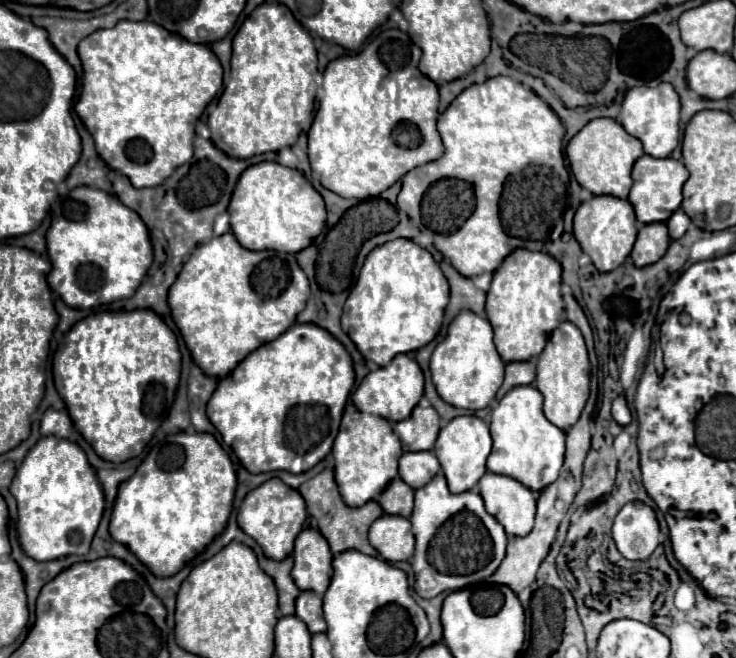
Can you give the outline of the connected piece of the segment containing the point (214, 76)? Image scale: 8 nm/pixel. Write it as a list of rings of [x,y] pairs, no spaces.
[[[119,21],[111,29],[99,29],[79,43],[77,53],[83,63],[83,87],[75,111],[93,135],[97,153],[111,169],[129,177],[133,187],[161,185],[193,155],[195,123],[223,85],[217,55],[209,45],[191,43],[151,21]]]

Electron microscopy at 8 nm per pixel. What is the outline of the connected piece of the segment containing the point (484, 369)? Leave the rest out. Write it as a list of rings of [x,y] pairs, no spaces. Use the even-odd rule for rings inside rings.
[[[467,309],[449,323],[447,335],[431,355],[431,377],[437,393],[449,405],[463,409],[477,411],[487,407],[503,383],[503,371],[505,363],[493,345],[491,323]]]

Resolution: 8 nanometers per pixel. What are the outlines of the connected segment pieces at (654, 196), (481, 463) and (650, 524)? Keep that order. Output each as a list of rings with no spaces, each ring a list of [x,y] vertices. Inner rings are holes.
[[[643,155],[633,165],[633,187],[629,193],[629,201],[635,207],[635,215],[639,223],[655,223],[655,221],[667,221],[673,211],[681,205],[681,189],[683,183],[689,179],[689,171],[685,165],[673,157],[655,159],[651,155]]]
[[[475,415],[455,417],[439,431],[433,453],[437,455],[437,459],[441,463],[441,469],[443,469],[443,475],[447,479],[447,485],[449,485],[451,493],[469,491],[487,473],[485,461],[487,461],[487,455],[491,453],[489,425],[483,419],[475,417]]]
[[[641,501],[627,503],[617,513],[611,535],[625,559],[647,559],[659,545],[659,525],[655,511]]]

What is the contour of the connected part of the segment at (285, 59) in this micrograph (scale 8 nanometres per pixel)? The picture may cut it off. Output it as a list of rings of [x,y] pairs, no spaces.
[[[267,1],[259,7],[253,9],[253,13],[245,19],[243,27],[237,31],[235,39],[233,39],[233,53],[231,58],[231,79],[227,83],[227,87],[223,89],[215,109],[209,113],[209,119],[207,119],[207,125],[209,125],[209,131],[211,131],[211,141],[223,151],[227,153],[229,157],[237,157],[237,159],[249,159],[251,155],[259,155],[259,153],[267,153],[267,151],[279,151],[283,147],[291,147],[297,137],[303,130],[306,130],[309,136],[309,129],[313,125],[313,119],[315,119],[315,113],[319,109],[319,101],[323,97],[323,73],[325,71],[318,71],[317,69],[317,51],[315,51],[315,45],[313,45],[313,39],[309,35],[309,31],[293,17],[293,13],[289,9],[285,9],[285,5],[281,3],[275,3],[275,1]]]

